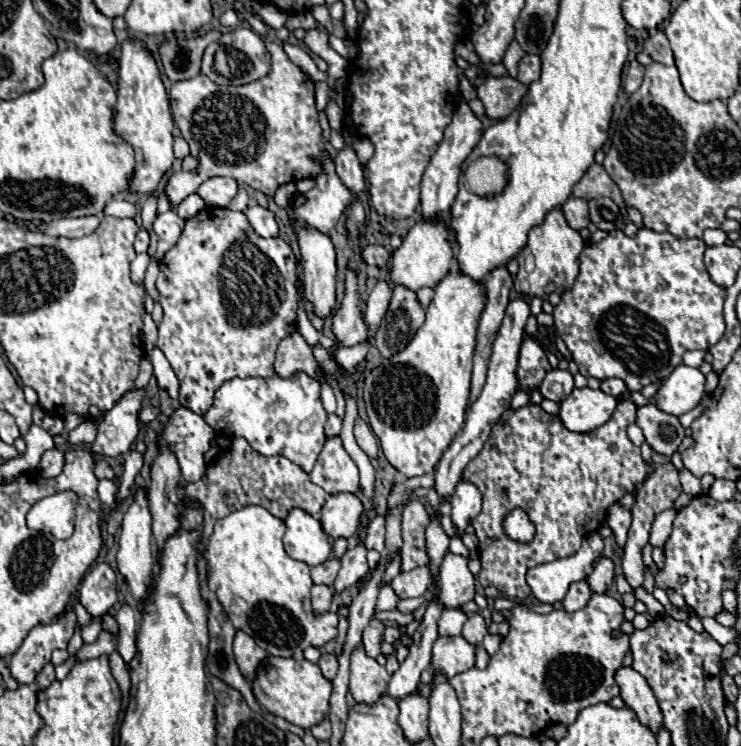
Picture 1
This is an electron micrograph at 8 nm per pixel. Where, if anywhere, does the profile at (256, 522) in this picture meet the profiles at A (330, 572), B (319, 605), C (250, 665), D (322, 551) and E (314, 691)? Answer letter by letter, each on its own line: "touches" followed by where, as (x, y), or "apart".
A: touches (310, 576)
B: touches (311, 605)
C: touches (254, 641)
D: touches (286, 552)
E: touches (286, 657)

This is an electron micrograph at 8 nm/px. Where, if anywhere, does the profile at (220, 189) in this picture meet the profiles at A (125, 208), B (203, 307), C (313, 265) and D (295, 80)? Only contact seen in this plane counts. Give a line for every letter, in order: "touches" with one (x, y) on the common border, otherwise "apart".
A: apart
B: touches (215, 206)
C: apart
D: touches (219, 176)

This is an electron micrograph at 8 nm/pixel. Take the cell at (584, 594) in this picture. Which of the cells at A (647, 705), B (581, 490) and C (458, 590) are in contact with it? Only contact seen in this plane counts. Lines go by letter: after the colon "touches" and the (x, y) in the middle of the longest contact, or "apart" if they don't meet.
A: apart
B: apart
C: apart

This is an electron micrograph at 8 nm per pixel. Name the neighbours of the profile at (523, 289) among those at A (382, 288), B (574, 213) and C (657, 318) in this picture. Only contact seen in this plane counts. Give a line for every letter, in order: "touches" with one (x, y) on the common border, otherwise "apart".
A: apart
B: touches (566, 221)
C: touches (578, 272)

